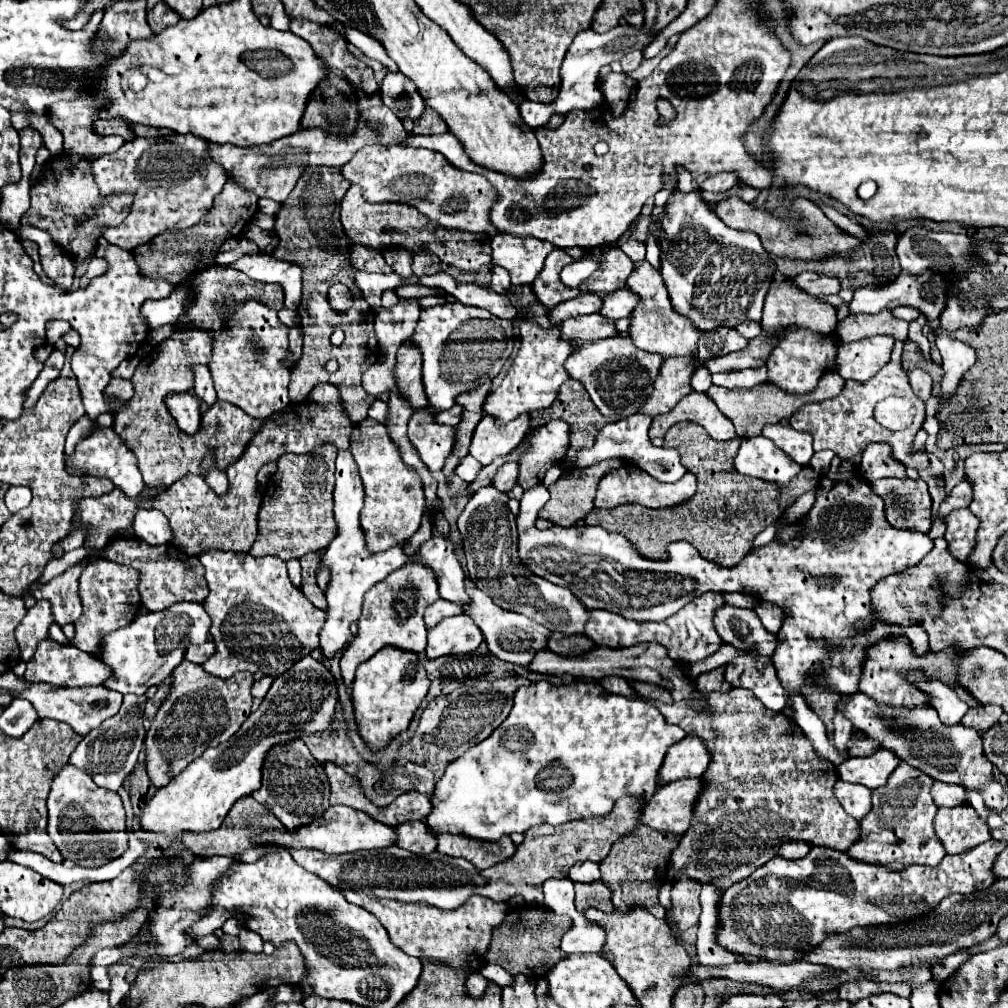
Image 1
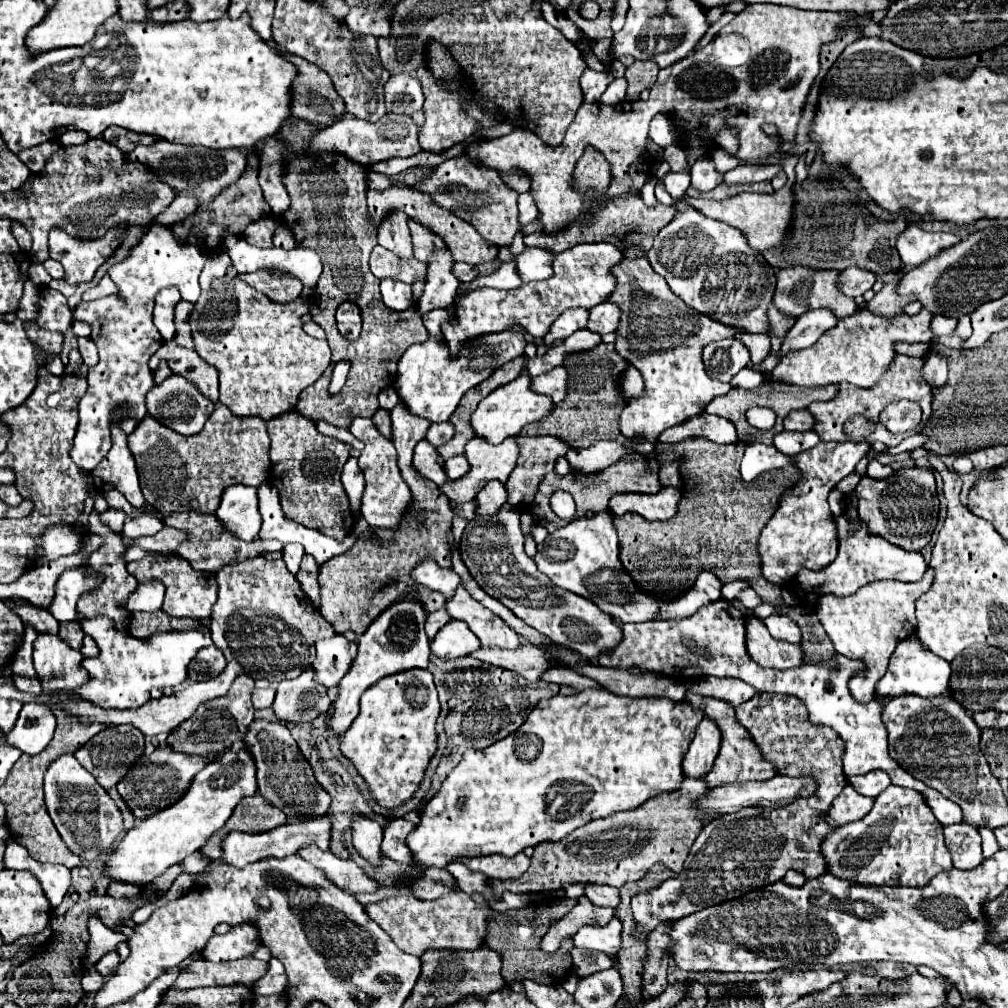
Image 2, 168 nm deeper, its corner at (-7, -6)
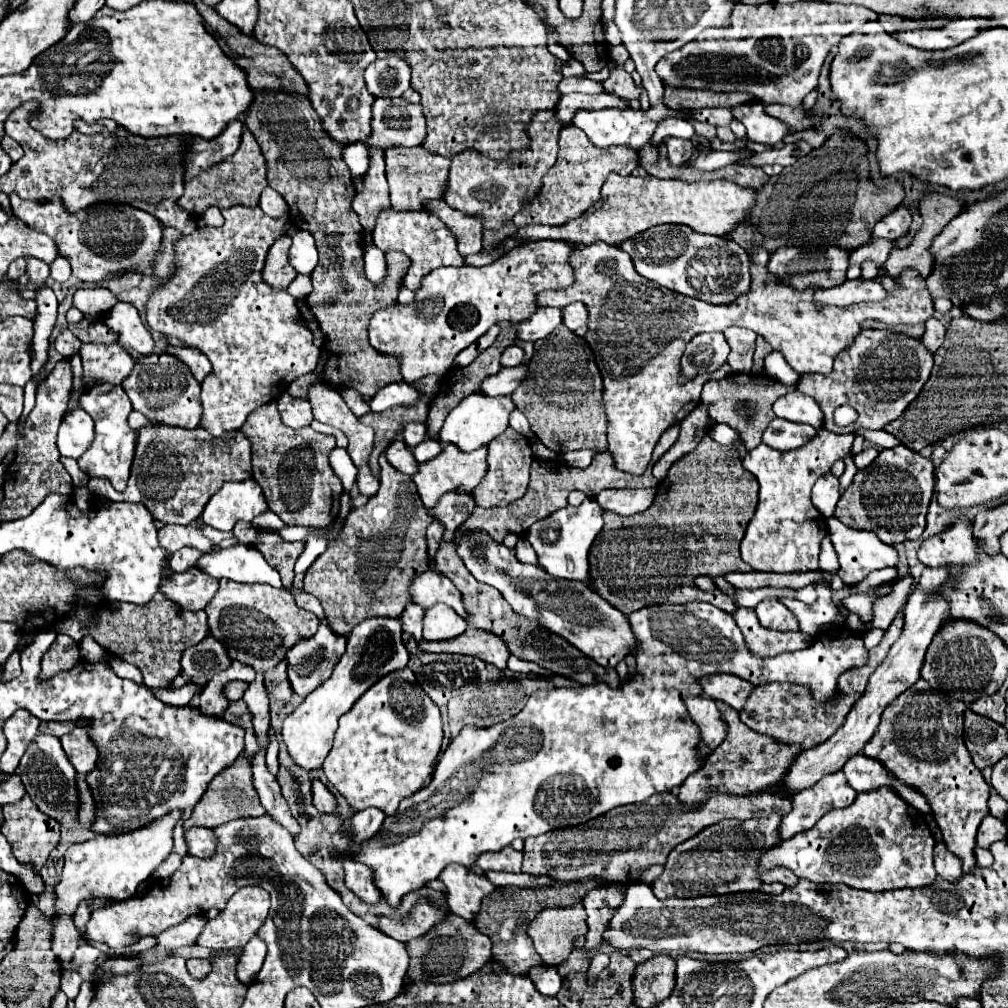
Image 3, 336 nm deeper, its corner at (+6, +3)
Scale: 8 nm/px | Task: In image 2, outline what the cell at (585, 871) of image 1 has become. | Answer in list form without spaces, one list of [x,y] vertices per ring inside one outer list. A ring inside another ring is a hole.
[[[583,883],[583,889],[593,905],[603,905],[603,907],[619,905],[619,889],[617,887],[599,885],[599,883]]]

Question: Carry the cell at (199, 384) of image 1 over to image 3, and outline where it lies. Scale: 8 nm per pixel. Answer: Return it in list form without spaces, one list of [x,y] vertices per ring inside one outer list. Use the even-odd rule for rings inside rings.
[[[168,346],[166,348],[168,354],[174,354],[178,356],[182,362],[188,364],[188,368],[192,370],[194,378],[198,382],[202,382],[206,378],[206,374],[210,374],[212,366],[210,366],[210,360],[200,352],[200,350],[194,350],[194,348],[174,348],[174,346]]]

